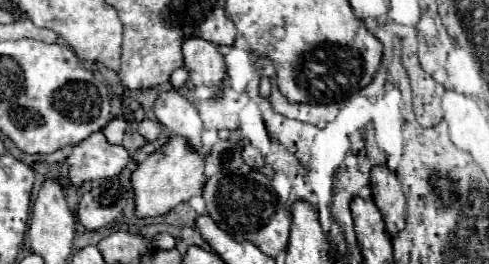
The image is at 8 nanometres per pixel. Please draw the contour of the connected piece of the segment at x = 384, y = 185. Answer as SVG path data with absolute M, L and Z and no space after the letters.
M373 167L371 193L377 209L383 215L387 233L395 237L405 227L405 195L399 179L387 167Z

